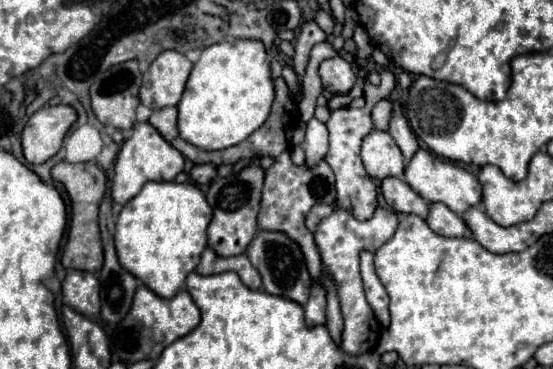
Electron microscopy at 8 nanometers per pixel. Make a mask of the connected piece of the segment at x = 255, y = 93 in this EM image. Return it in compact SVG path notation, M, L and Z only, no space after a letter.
M235 40L207 46L195 62L183 98L177 104L179 136L201 150L225 150L251 136L269 116L275 98L265 48L259 40Z

